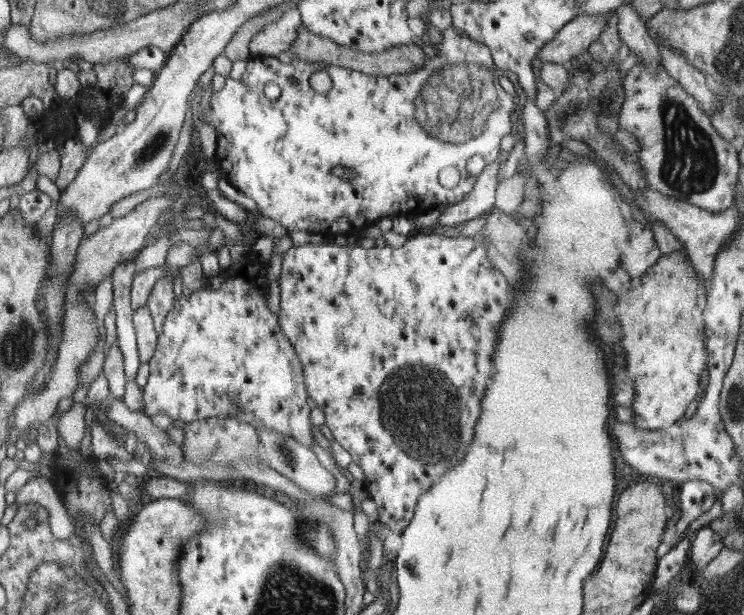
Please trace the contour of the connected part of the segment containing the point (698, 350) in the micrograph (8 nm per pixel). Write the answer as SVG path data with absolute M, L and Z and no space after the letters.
M684 248L682 252L662 255L646 274L640 276L640 280L642 281L640 298L634 304L622 304L622 314L620 304L616 304L614 312L622 326L621 346L626 356L628 378L634 384L631 406L634 412L633 424L644 430L662 430L684 417L690 402L698 394L700 378L707 367L709 355L705 346L703 313L708 300L708 290Z

